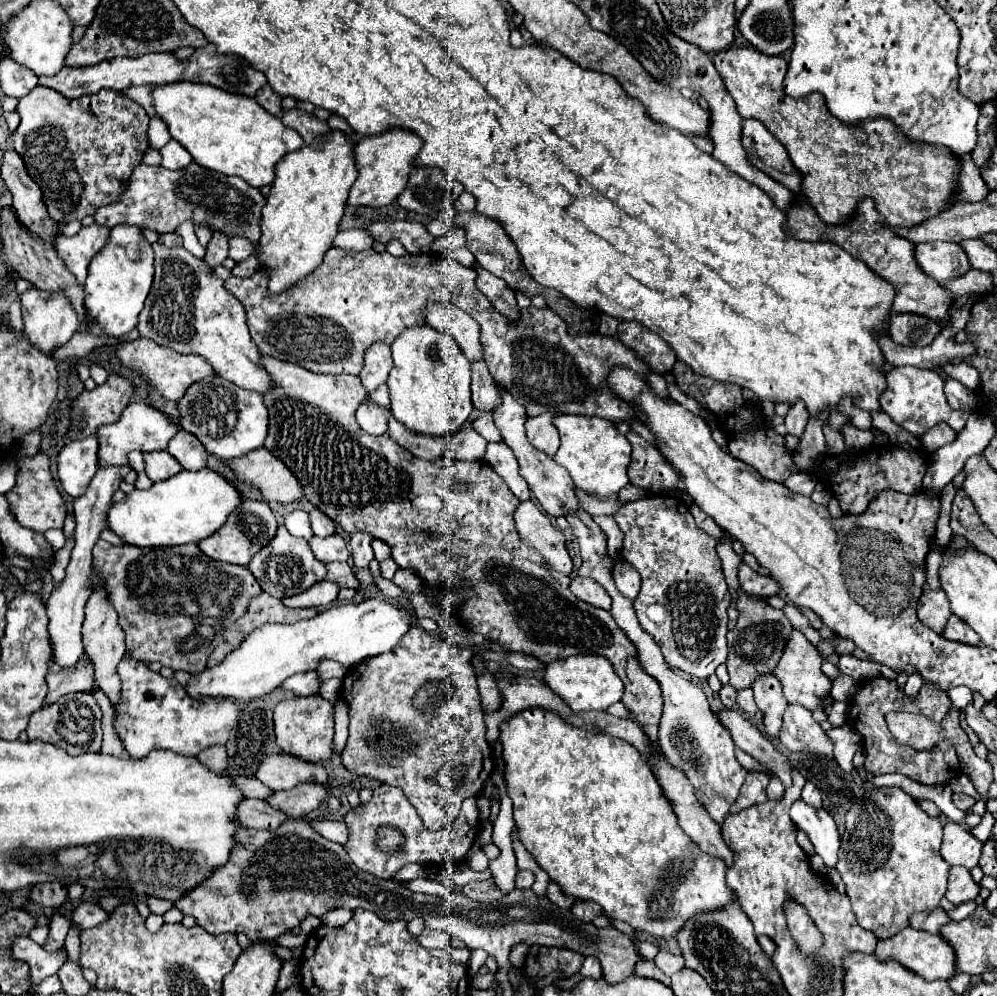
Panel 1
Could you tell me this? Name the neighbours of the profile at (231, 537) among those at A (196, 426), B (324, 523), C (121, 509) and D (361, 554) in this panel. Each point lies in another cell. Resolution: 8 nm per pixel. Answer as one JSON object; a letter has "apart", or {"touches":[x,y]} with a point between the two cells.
{"A":"apart","B":"apart","C":{"touches":[224,522]},"D":"apart"}

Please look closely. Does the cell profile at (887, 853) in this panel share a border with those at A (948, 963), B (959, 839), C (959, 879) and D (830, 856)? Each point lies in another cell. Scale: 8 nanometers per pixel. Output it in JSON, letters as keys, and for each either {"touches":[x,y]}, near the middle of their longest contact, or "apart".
{"A":{"touches":[894,934]},"B":{"touches":[940,846]},"C":{"touches":[946,882]},"D":{"touches":[838,850]}}

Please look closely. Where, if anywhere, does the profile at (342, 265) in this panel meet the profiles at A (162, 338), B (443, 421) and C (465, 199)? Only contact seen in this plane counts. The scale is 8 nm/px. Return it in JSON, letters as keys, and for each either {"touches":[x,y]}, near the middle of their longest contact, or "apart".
{"A":{"touches":[245,316]},"B":{"touches":[405,329]},"C":"apart"}

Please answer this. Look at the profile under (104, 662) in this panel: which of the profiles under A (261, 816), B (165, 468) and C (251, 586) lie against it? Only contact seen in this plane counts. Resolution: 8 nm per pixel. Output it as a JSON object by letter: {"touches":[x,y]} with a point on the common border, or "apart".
{"A":"apart","B":"apart","C":{"touches":[117,617]}}

